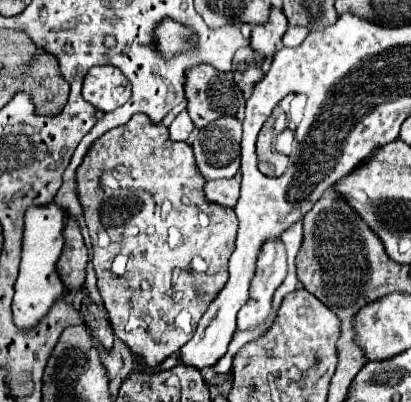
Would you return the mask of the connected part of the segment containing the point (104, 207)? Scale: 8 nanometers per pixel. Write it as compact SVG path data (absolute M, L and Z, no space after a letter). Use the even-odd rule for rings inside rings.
M134 114L126 126L106 132L92 146L88 158L90 160L78 168L78 198L92 238L92 266L108 322L114 336L120 338L136 358L148 368L156 368L194 336L198 320L226 284L228 258L234 252L238 220L234 210L214 206L212 202L208 204L206 198L202 198L204 178L196 168L192 146L172 142L168 128L152 124L146 114ZM104 174L114 174L118 188L104 188L100 184ZM100 232L106 232L108 244L100 244ZM142 280L150 284L148 292L140 288Z

